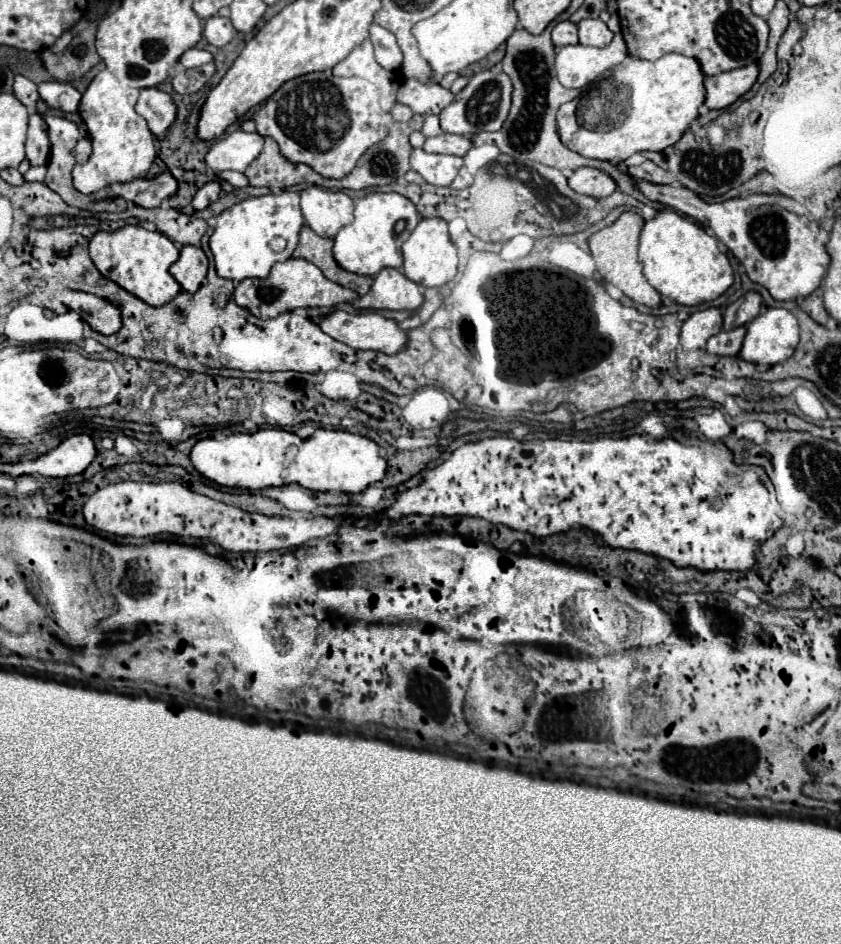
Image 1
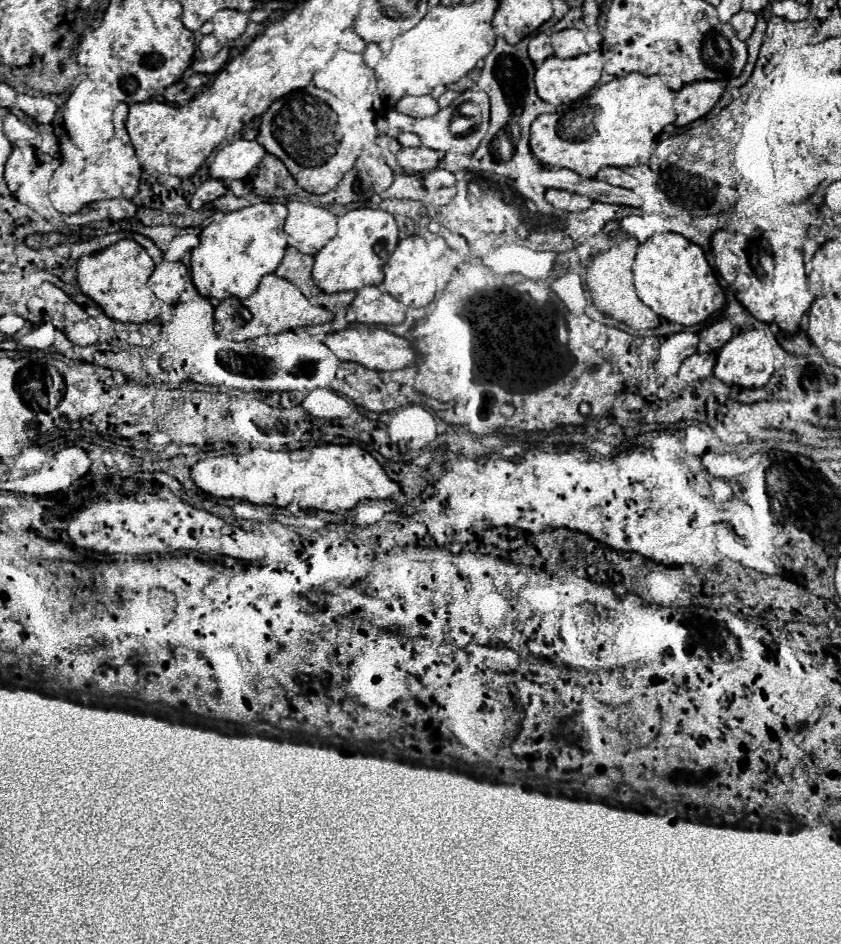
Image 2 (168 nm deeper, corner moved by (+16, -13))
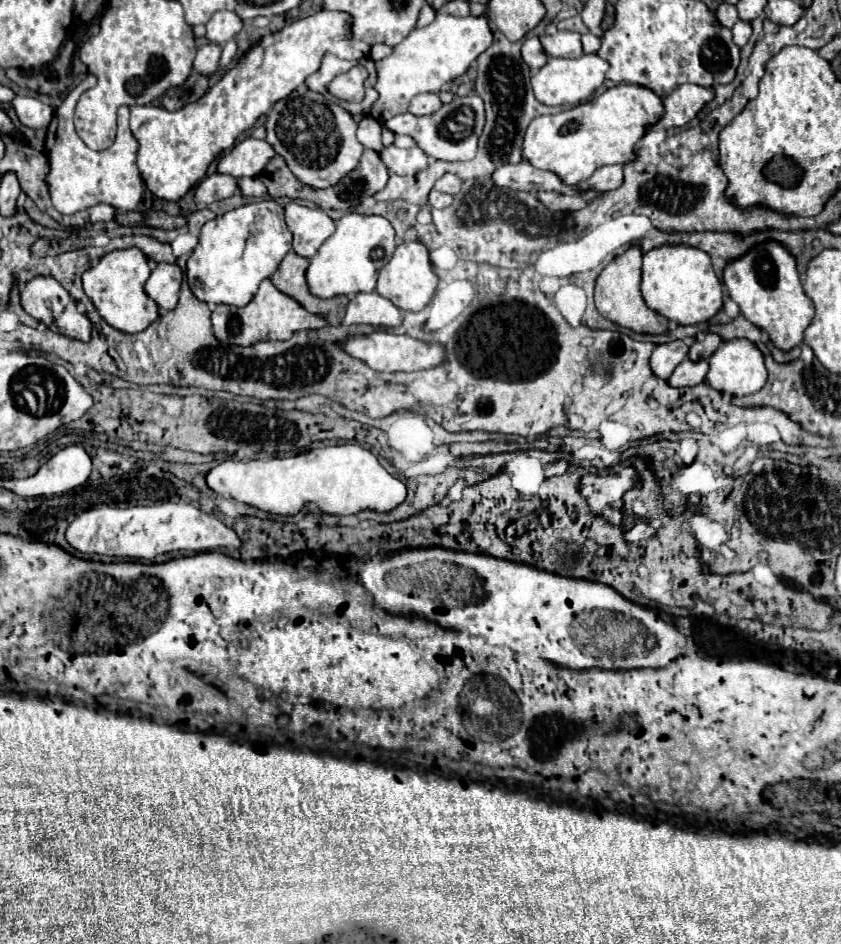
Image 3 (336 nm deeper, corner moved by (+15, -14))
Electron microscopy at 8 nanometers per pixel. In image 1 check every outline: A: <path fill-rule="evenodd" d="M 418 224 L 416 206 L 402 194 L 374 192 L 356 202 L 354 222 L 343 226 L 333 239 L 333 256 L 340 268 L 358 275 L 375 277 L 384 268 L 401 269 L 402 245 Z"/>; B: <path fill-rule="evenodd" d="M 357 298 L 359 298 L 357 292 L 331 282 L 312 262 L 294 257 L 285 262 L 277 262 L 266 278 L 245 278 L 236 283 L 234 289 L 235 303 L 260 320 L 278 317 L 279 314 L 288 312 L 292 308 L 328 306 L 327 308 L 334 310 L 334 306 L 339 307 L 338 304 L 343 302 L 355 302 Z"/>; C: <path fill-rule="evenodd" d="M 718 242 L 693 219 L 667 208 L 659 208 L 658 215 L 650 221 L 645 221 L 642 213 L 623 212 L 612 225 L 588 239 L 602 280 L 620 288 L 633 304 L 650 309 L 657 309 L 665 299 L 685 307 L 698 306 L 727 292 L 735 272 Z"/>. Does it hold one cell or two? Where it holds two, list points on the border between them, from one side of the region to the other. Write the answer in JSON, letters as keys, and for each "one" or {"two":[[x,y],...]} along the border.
{"A":"one","B":"one","C":{"two":[[645,221],[639,233],[637,258],[645,279],[665,298]]}}

